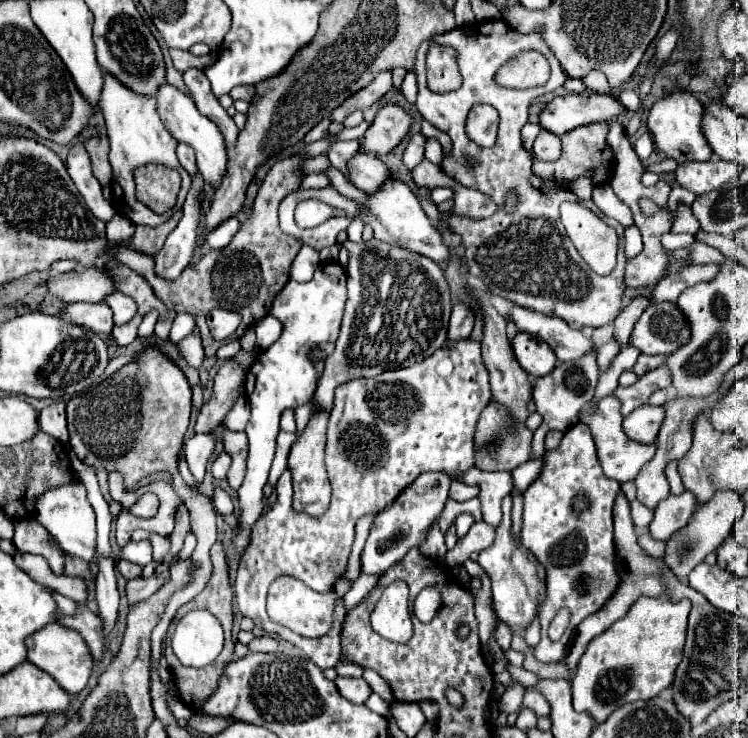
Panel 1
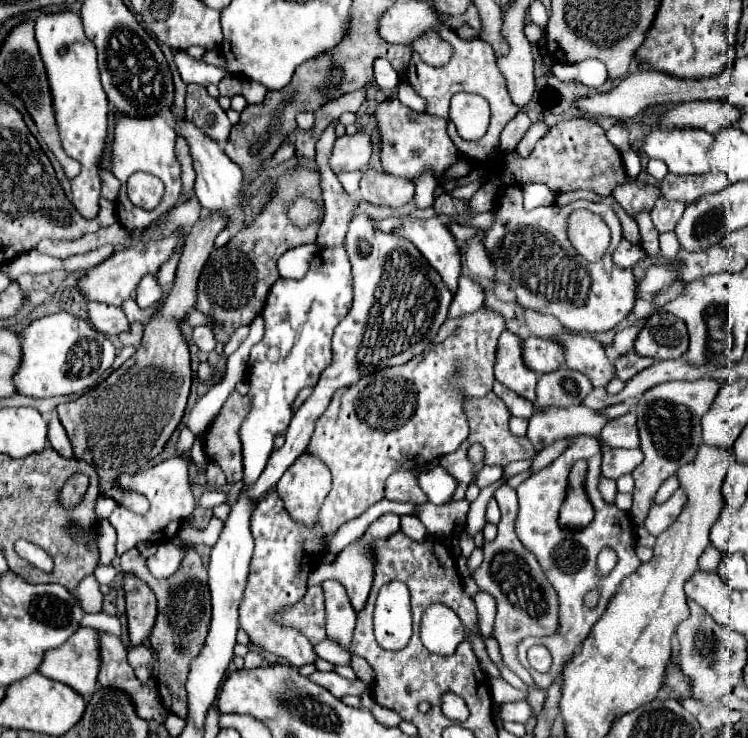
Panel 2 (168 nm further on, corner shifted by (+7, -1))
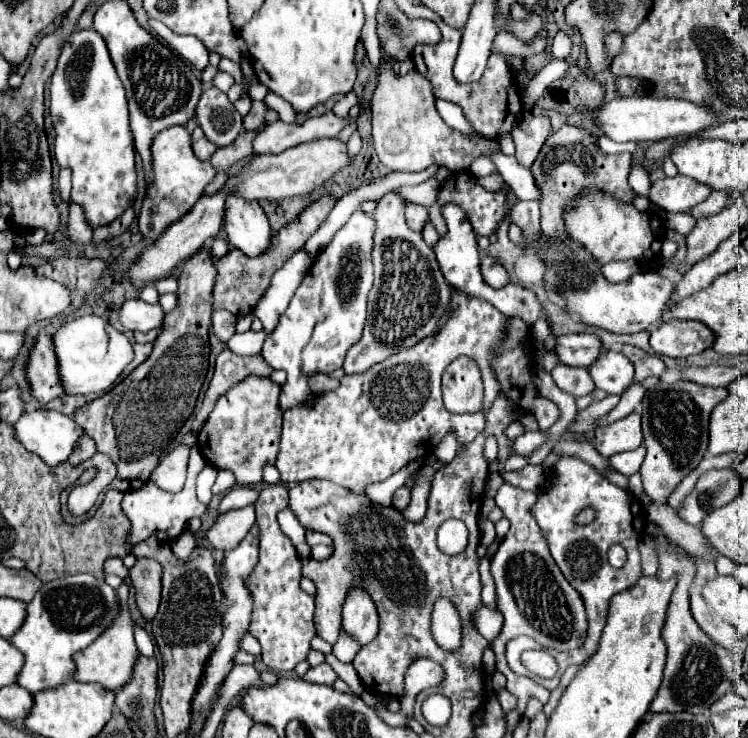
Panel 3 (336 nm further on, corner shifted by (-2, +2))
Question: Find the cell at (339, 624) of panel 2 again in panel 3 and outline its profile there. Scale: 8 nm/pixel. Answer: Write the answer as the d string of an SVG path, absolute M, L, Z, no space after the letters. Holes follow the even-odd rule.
M340 628L340 636L332 648L332 654L340 660L340 662L352 662L354 656L358 654L360 650L360 644L356 644L356 640L352 636L348 636L344 632L344 628Z

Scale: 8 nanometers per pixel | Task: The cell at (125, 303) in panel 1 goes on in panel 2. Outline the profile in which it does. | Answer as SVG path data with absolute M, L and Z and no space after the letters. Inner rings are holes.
M127 299L127 301L123 303L123 311L125 311L129 323L139 321L139 323L143 323L143 325L151 319L151 315L157 311L157 307L159 307L159 303L155 303L155 307L149 307L147 311L143 311L143 309L139 309L139 305L135 303L135 299Z

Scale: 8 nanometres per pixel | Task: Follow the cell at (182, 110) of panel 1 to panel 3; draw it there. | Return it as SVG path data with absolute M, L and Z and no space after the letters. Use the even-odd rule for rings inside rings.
M230 192L226 198L224 228L230 246L248 256L258 256L270 244L272 230L262 206L256 200L242 198L236 192Z

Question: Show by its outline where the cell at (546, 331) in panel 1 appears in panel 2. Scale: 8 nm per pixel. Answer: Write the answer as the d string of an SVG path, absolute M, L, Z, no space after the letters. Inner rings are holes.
M569 333L555 337L553 341L559 341L565 347L565 365L573 371L581 371L583 375L587 375L593 387L605 387L613 379L613 365L605 355L605 347L593 337Z

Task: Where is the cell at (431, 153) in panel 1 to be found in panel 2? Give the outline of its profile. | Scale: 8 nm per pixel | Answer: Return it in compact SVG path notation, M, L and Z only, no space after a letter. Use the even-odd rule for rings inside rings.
M429 173L427 175L421 175L415 185L417 185L415 187L415 199L413 199L415 207L417 209L431 207L433 205L433 191L437 187L437 181L433 179L433 175L429 175Z

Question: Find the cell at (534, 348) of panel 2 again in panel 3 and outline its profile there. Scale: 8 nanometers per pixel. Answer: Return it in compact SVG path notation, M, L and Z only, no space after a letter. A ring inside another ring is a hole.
M566 334L556 338L554 354L558 358L558 364L566 366L590 366L590 360L596 360L596 354L600 354L602 344L594 334Z

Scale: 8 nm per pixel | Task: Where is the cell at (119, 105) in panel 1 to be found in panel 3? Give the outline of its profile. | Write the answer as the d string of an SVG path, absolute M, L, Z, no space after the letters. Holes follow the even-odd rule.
M170 126L158 132L150 144L152 154L152 182L146 184L146 194L138 214L138 228L148 238L154 240L164 228L174 220L184 216L194 202L202 196L204 186L216 176L210 162L200 162L190 148L190 134L184 126Z

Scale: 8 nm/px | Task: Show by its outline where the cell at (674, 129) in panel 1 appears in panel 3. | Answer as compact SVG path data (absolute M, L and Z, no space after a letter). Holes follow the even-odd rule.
M684 140L674 146L670 160L680 174L708 184L714 190L724 190L732 188L732 178L726 170L726 160L732 152L730 146L732 144L726 140Z

